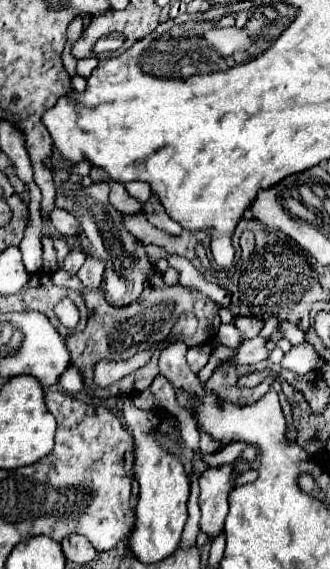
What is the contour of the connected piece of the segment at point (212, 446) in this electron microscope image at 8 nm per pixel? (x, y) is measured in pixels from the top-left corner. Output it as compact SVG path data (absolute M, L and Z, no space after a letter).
M198 427L198 431L200 431L200 449L202 449L202 453L212 455L212 453L218 453L218 451L222 451L226 447L226 443L214 441L214 437L210 437L202 427Z

